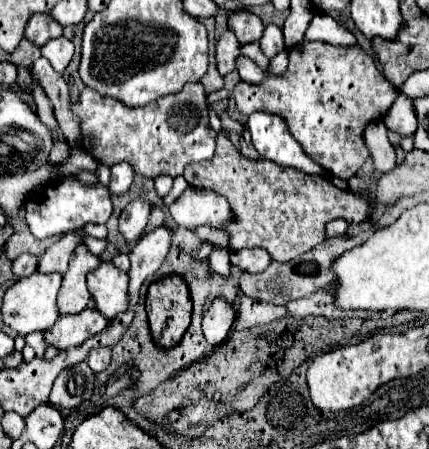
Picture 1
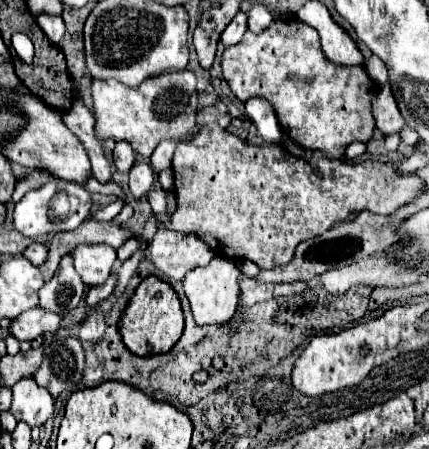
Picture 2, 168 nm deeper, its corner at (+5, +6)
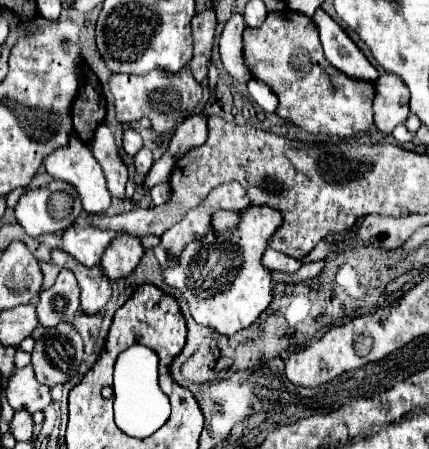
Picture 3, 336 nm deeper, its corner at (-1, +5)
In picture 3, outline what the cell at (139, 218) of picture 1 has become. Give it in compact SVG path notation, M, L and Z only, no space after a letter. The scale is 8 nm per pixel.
M142 147L142 149L138 151L138 155L134 157L134 167L136 167L138 175L146 177L146 175L148 175L148 171L152 169L152 165L154 165L152 151L150 151L150 149L146 149L146 147Z

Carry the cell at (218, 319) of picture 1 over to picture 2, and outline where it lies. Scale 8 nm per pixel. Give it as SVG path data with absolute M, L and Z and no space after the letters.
M214 256L208 266L198 266L186 274L182 284L188 302L192 302L190 306L196 324L228 324L234 318L240 306L240 274L242 272L238 270L236 262L222 256Z

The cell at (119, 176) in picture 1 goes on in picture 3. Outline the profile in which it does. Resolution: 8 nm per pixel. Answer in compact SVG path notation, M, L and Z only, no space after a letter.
M126 131L124 139L122 139L122 147L124 147L124 151L126 151L128 157L134 157L142 149L142 137L140 137L140 133Z

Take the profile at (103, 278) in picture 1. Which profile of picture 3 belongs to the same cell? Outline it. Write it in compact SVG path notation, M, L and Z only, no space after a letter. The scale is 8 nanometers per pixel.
M72 225L62 235L62 249L86 267L96 267L102 261L114 235L110 231L96 231L84 225Z

